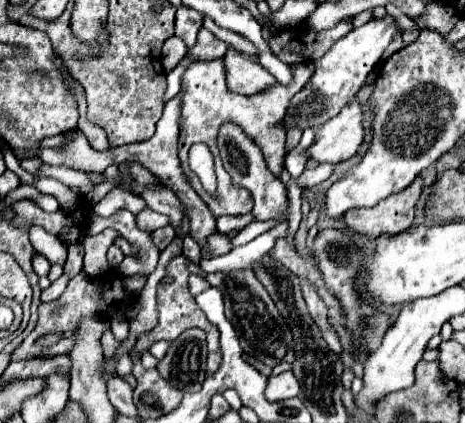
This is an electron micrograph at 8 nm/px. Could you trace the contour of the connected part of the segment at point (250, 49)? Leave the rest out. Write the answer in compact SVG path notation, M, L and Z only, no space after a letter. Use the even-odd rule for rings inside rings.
M204 18L204 26L216 36L225 42L227 42L231 47L236 50L245 53L248 56L258 57L260 52L256 48L256 46L250 42L247 38L240 36L240 34L236 34L230 30L226 30L225 28L220 28L220 26L216 26L210 18Z

